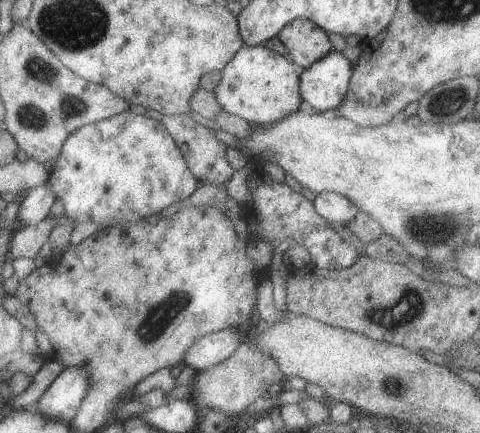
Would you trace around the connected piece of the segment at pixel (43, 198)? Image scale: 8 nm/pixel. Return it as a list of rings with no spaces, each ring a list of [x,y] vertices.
[[[49,181],[28,192],[27,197],[21,202],[18,209],[17,227],[35,226],[44,221],[51,215],[53,203],[57,199]]]

